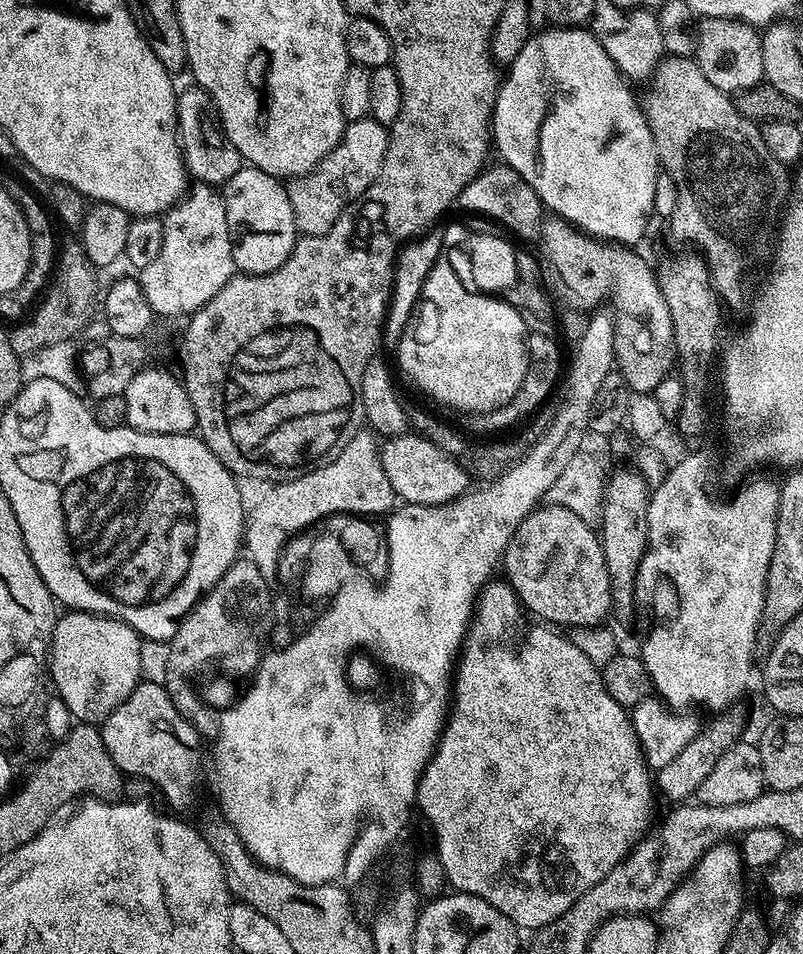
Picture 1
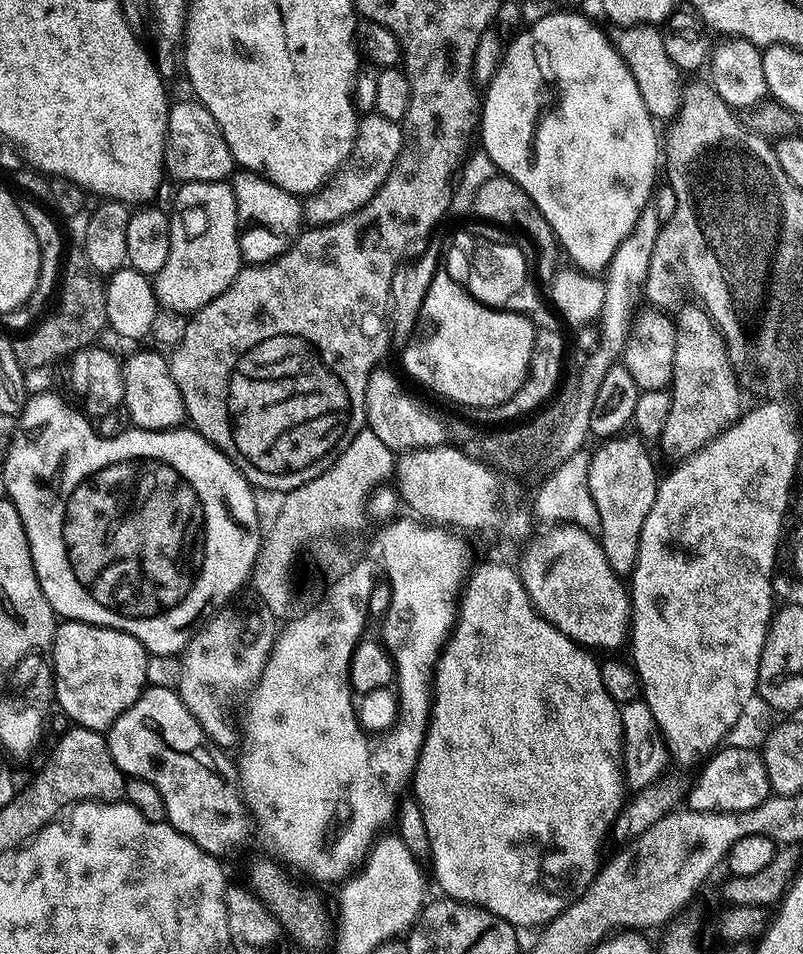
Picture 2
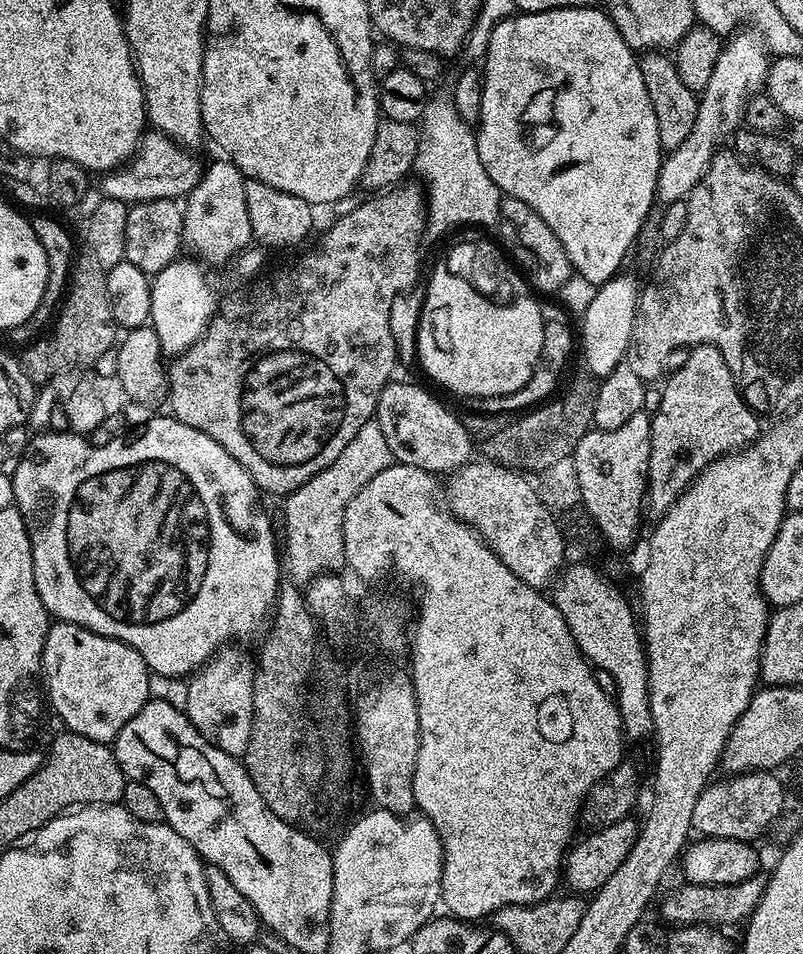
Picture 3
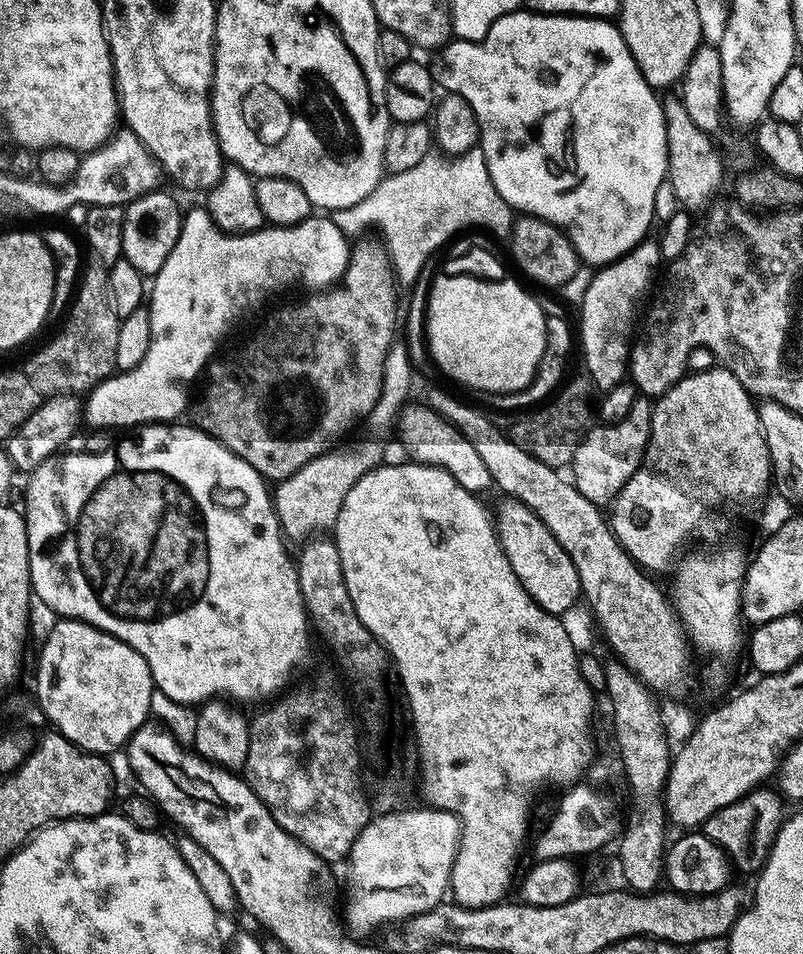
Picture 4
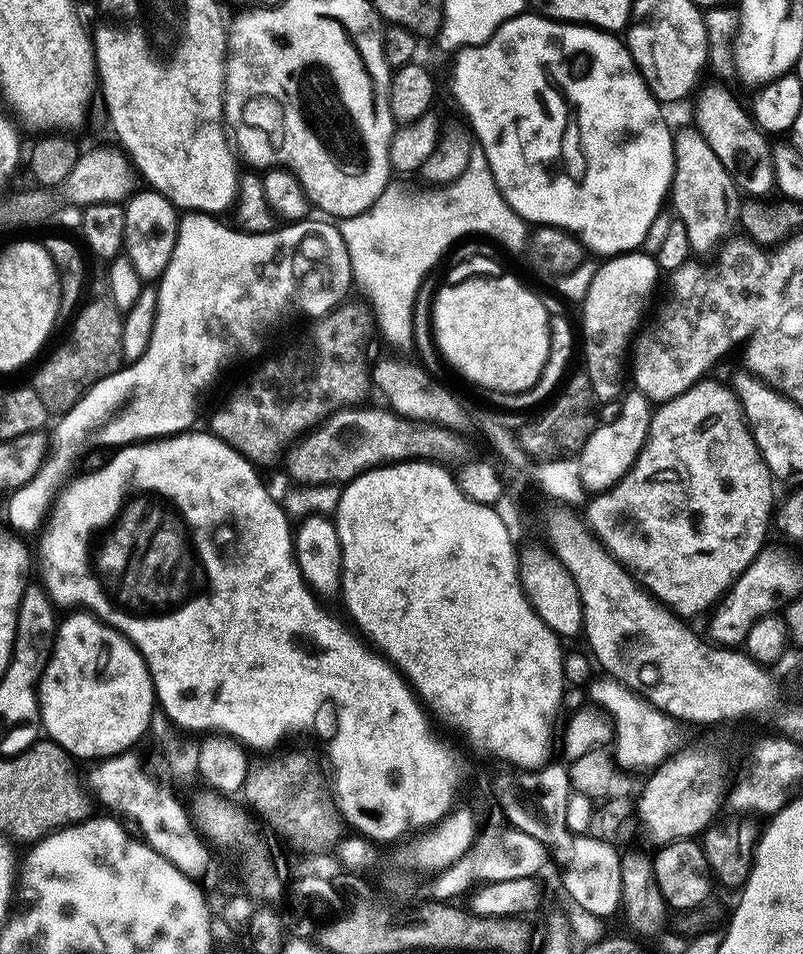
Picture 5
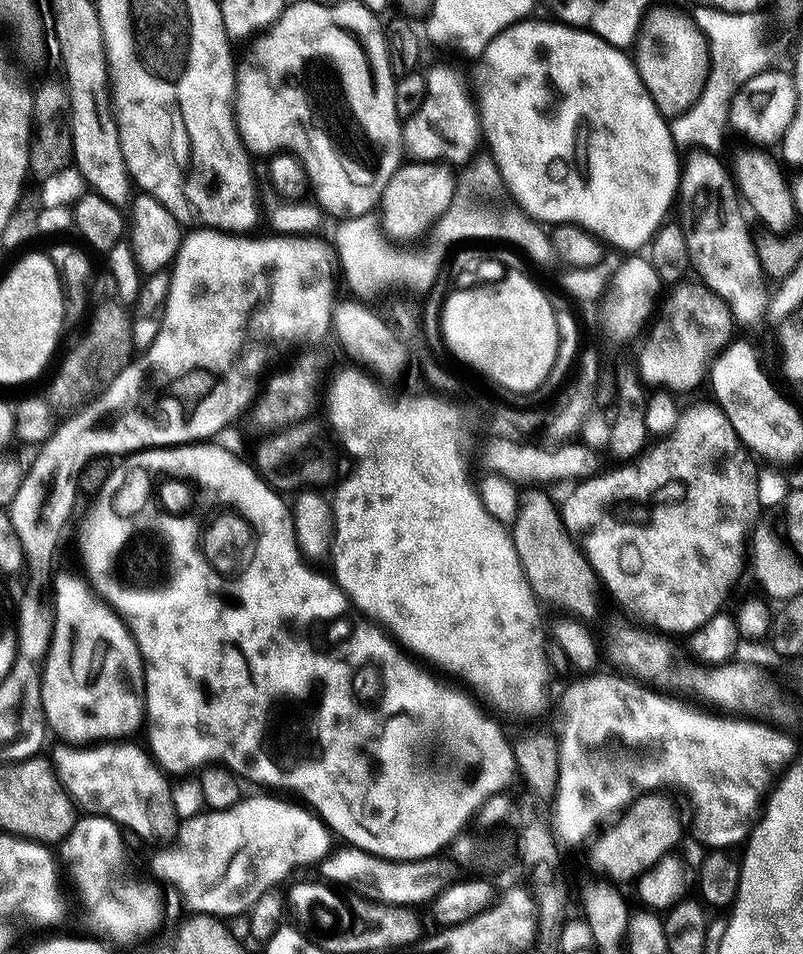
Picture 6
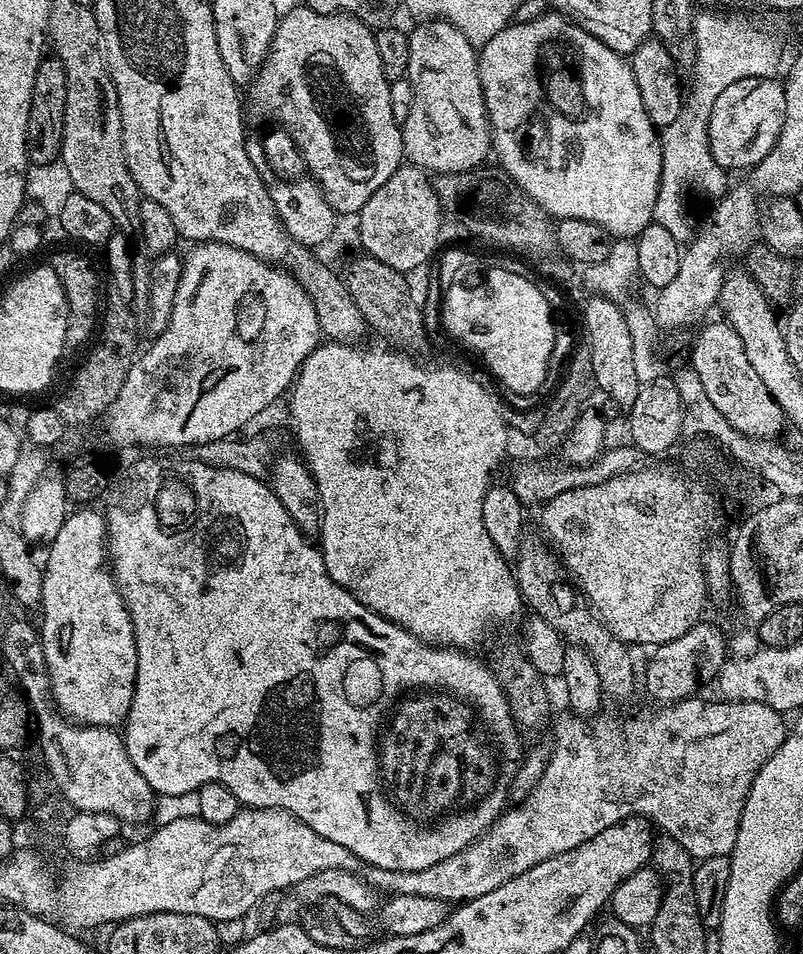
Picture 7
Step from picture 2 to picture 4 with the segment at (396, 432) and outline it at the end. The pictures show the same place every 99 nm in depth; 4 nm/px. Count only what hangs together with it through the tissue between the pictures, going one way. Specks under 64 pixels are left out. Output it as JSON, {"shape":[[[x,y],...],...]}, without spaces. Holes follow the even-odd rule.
{"shape":[[[409,403],[400,409],[398,417],[398,429],[400,428],[400,440],[404,448],[409,452],[411,459],[417,464],[429,464],[431,468],[441,468],[451,474],[467,492],[480,494],[483,488],[493,487],[490,478],[490,470],[486,470],[482,458],[466,442],[466,438],[453,424],[444,419],[435,408],[427,403]]]}

